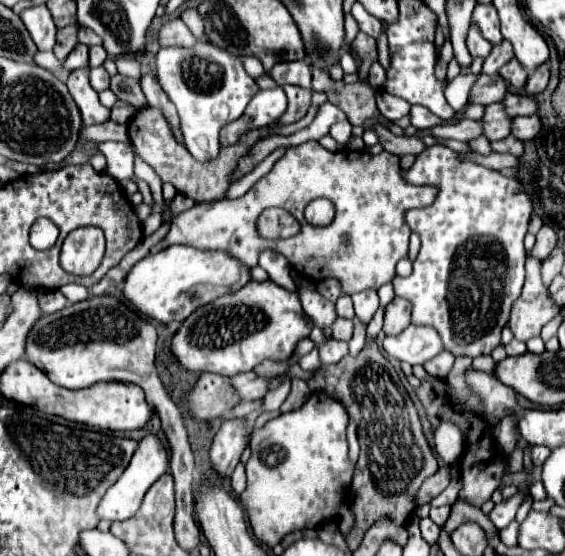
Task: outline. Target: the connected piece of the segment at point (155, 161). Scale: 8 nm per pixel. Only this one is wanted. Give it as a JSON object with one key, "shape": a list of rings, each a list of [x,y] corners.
{"shape":[[[140,108],[132,120],[128,122],[128,136],[130,142],[136,148],[136,156],[140,156],[148,166],[154,168],[154,172],[158,174],[158,178],[162,182],[170,182],[176,186],[176,190],[188,198],[192,198],[194,202],[216,202],[226,198],[226,192],[232,184],[232,176],[236,172],[236,162],[242,156],[248,156],[252,146],[262,140],[262,138],[270,138],[270,128],[260,128],[260,130],[252,130],[246,132],[246,136],[240,136],[240,140],[236,144],[230,146],[220,146],[220,154],[216,156],[216,160],[208,160],[208,162],[198,162],[194,160],[194,156],[176,140],[172,126],[166,122],[164,114],[160,114],[160,108]]]}

